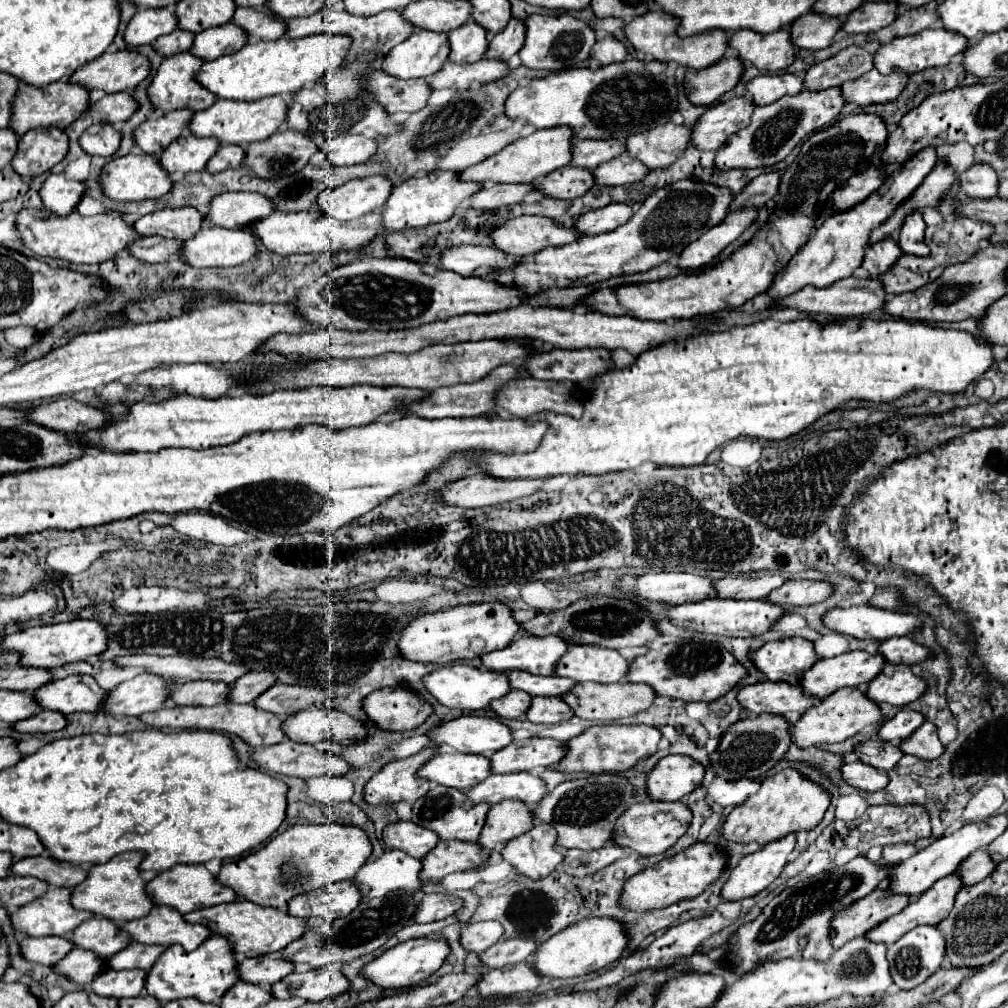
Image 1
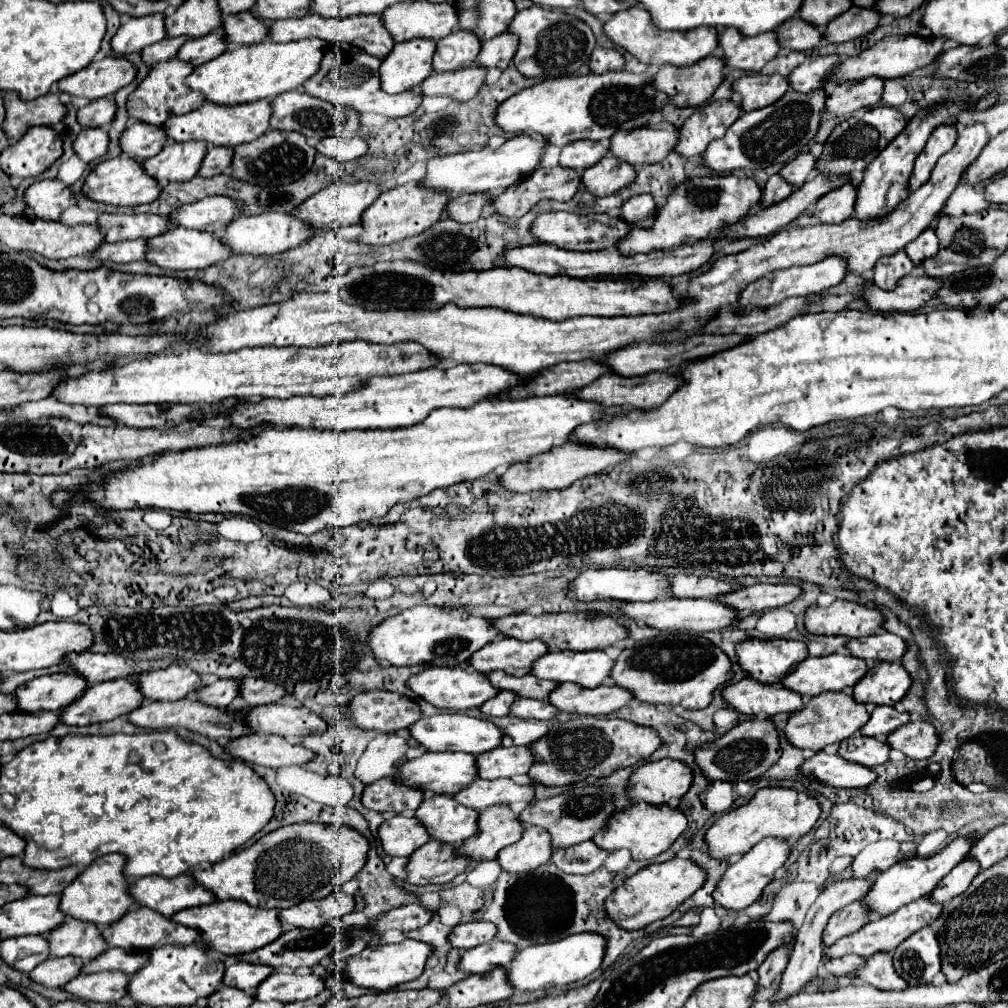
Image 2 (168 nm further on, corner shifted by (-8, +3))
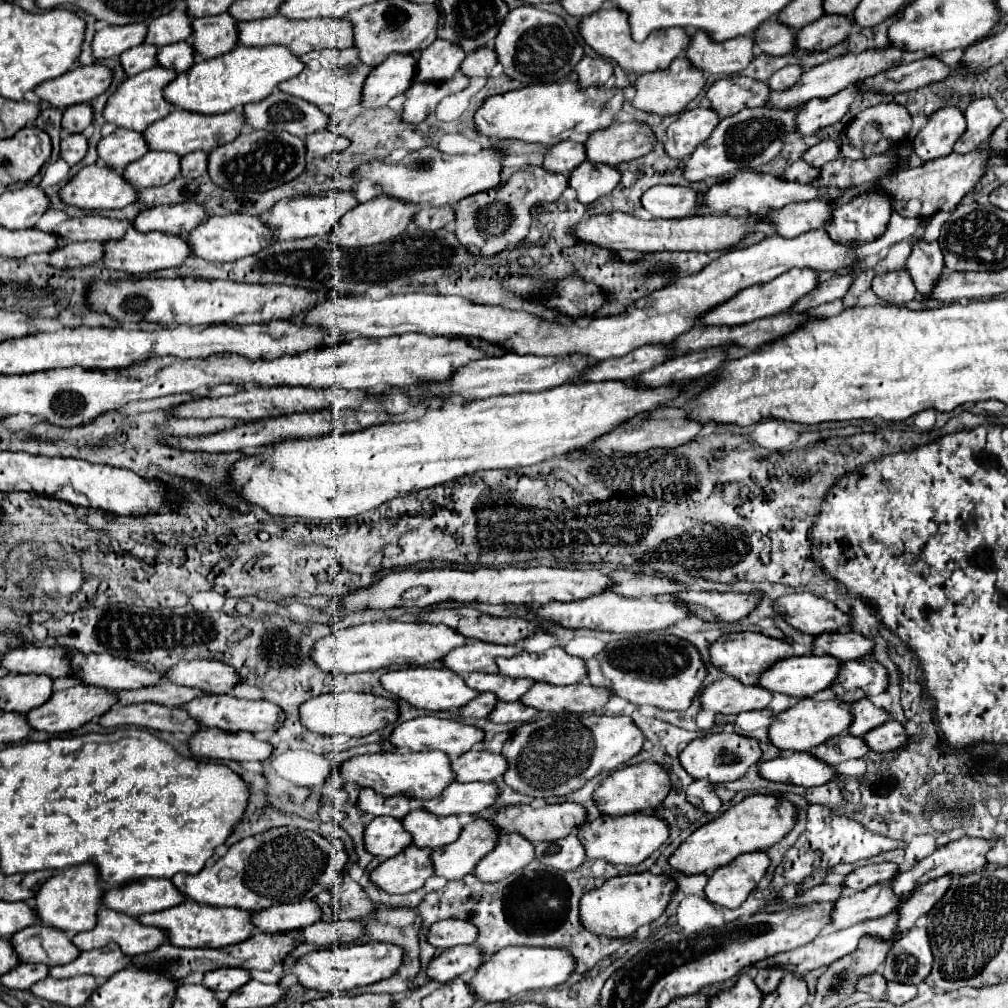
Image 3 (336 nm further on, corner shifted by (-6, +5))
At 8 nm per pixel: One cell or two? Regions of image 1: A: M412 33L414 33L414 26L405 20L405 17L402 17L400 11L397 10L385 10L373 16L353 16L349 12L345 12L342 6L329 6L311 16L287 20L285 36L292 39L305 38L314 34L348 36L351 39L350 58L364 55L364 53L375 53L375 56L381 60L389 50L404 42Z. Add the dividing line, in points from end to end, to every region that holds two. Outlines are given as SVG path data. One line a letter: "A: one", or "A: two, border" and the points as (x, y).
A: one

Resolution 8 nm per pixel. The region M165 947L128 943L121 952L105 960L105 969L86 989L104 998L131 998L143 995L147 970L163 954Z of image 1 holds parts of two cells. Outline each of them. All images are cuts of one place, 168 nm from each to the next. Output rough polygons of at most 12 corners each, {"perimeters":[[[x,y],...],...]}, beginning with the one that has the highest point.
{"perimeters":[[[128,943],[105,960],[112,970],[152,968],[165,947]],[[103,969],[86,989],[104,998],[143,995],[144,970]]]}

